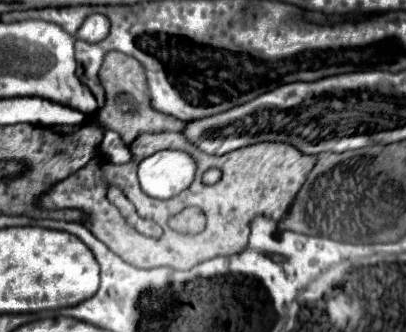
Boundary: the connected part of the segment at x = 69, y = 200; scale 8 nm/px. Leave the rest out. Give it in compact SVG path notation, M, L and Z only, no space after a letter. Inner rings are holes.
M146 133L146 135L140 135L134 141L134 145L130 145L130 151L134 153L136 159L143 159L163 149L190 151L190 155L194 155L196 163L198 163L198 175L196 175L194 183L186 191L176 195L174 199L168 199L168 201L152 199L140 189L136 171L118 171L118 169L134 169L134 163L114 165L114 163L106 161L102 167L86 167L86 171L76 171L70 177L66 177L64 181L54 183L52 191L46 191L38 199L38 207L46 209L46 211L70 209L70 207L82 209L90 217L86 227L90 227L90 231L94 231L94 235L102 243L106 243L114 253L118 253L122 259L128 259L128 263L134 263L136 267L168 265L174 269L190 269L192 265L198 265L212 257L234 255L234 253L242 251L248 243L250 223L254 217L266 215L274 221L280 221L284 217L284 213L288 211L288 207L292 205L298 189L306 181L306 175L310 173L310 169L316 163L314 155L302 155L298 149L294 149L286 143L256 143L254 147L244 147L244 149L226 153L222 157L208 155L208 153L200 151L182 133L156 133L156 135ZM214 165L220 165L222 179L214 185L206 185L202 181L202 175L208 169L212 169ZM102 171L106 171L106 175L110 175L110 179L114 179L114 185L118 185L118 177L120 177L122 191L136 205L138 215L142 215L146 219L154 219L160 227L164 227L164 235L160 239L152 239L152 237L138 233L134 227L130 227L122 219L120 211L106 197L110 183L106 181ZM190 205L196 205L206 213L208 227L198 235L184 235L184 233L170 231L170 227L166 227L168 219L178 215L182 209L186 209Z

